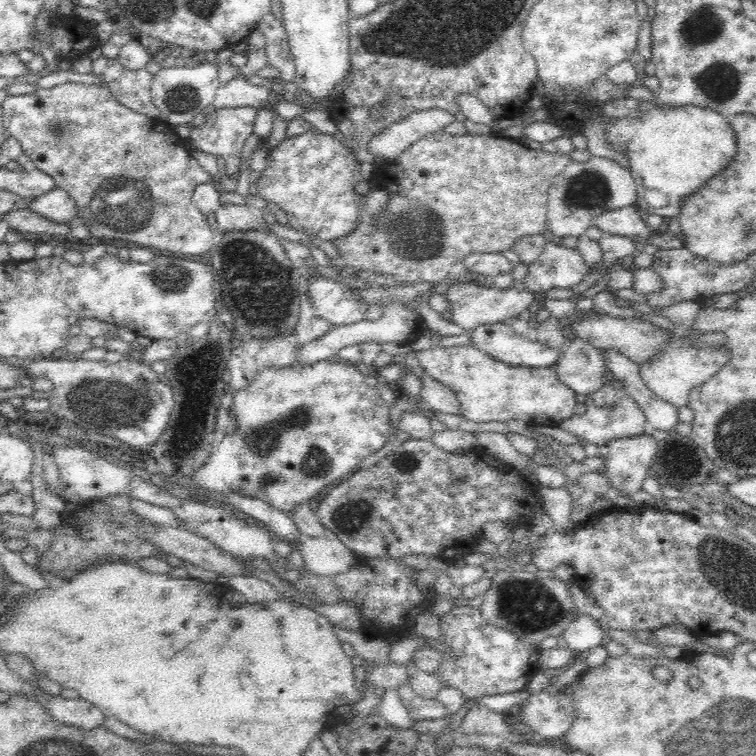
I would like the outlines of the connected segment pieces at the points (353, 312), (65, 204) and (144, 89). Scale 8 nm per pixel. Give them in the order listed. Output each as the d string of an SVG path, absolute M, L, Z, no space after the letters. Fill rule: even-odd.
M308 277L313 316L327 320L332 326L344 326L366 318L369 304L359 300L355 288L332 278Z
M56 187L36 197L29 205L32 212L52 222L73 222L76 205L66 190Z
M100 56L92 60L91 74L105 81L109 91L122 106L150 118L158 118L159 110L151 99L153 75L146 69L133 71L124 68L117 57Z

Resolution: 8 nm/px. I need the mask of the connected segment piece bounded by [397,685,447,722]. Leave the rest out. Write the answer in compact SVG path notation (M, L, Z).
M408 685L397 688L399 697L406 707L412 722L442 718L447 713L441 701L438 701L436 698L423 699L420 695L414 693L412 689Z

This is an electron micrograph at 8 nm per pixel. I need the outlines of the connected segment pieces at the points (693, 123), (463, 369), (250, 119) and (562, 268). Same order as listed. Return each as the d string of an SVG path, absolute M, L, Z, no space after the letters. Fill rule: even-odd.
M652 101L641 102L636 114L613 119L605 141L614 152L628 159L637 190L634 205L646 215L656 214L666 220L677 216L687 196L736 158L736 135L727 119L715 110L694 105L672 108L656 107ZM646 190L662 192L668 204L650 207L644 199Z
M474 346L453 348L431 347L418 353L420 367L437 382L444 384L456 395L460 405L460 416L470 422L506 422L521 420L532 424L536 414L542 414L540 406L558 406L564 410L564 419L572 418L577 400L576 393L562 383L555 366L525 368L508 366L497 362Z
M225 108L213 113L211 118L199 127L192 127L191 133L186 140L187 144L194 144L196 150L210 154L222 164L221 170L227 174L239 172L242 150L248 136L252 134L252 127L256 120L256 110L236 108Z
M548 241L542 254L529 264L527 276L522 280L522 283L532 293L537 291L546 293L547 290L552 290L552 288L571 289L572 286L578 286L590 272L590 268L576 248L568 248L562 244L556 245L552 241Z

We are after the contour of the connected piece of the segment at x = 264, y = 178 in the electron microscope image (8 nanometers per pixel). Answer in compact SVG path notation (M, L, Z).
M312 127L300 135L284 138L267 157L266 168L255 176L253 191L264 198L271 207L286 212L288 226L316 236L324 242L332 242L351 233L364 214L364 196L354 191L354 186L362 180L358 161L353 153L332 135L326 135Z

